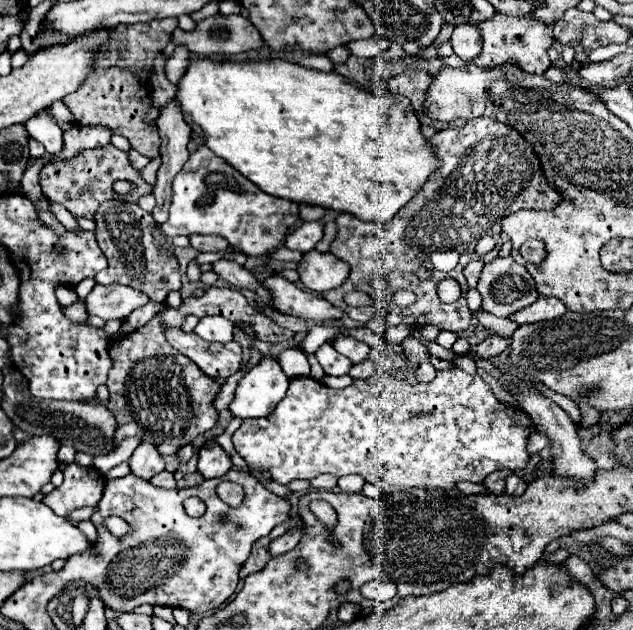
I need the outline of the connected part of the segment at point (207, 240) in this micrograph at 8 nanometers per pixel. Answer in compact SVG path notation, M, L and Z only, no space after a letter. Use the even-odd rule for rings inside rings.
M190 236L190 244L198 252L222 252L228 248L228 242L220 236Z

